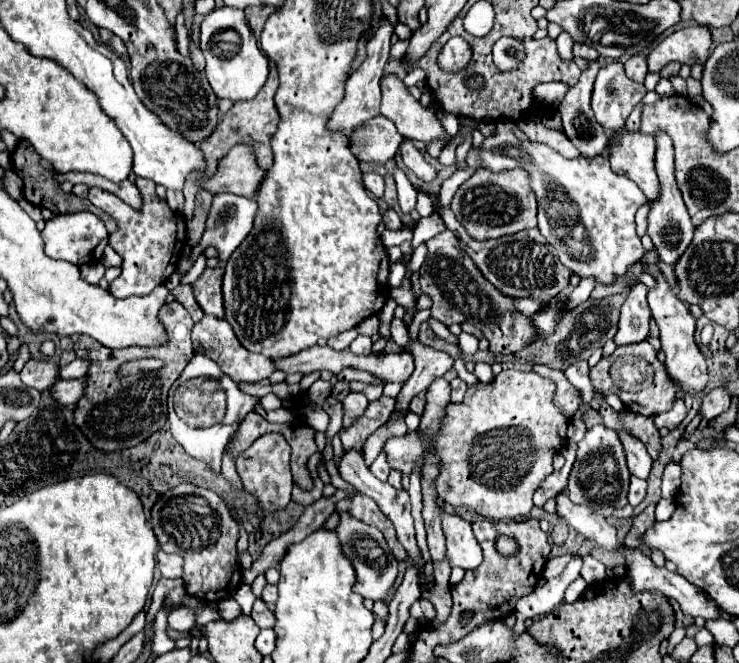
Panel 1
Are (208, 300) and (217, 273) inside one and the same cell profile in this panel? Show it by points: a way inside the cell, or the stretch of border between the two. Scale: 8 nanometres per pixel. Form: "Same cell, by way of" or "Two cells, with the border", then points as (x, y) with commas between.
Same cell, by way of (205, 287)

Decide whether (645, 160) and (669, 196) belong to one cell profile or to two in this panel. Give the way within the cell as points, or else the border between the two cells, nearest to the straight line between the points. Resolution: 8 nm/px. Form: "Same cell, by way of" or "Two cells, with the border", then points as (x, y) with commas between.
Two cells, with the border (650, 202), (653, 202), (654, 199), (658, 199), (660, 192), (658, 176), (655, 172), (656, 142), (654, 139), (654, 135)

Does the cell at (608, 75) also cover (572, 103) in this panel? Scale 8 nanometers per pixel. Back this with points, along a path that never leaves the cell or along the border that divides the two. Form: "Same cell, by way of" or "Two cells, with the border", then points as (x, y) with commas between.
Two cells, with the border (600, 68), (594, 81), (594, 88), (592, 89), (591, 108), (599, 124), (602, 124), (603, 128), (606, 128), (609, 132)

